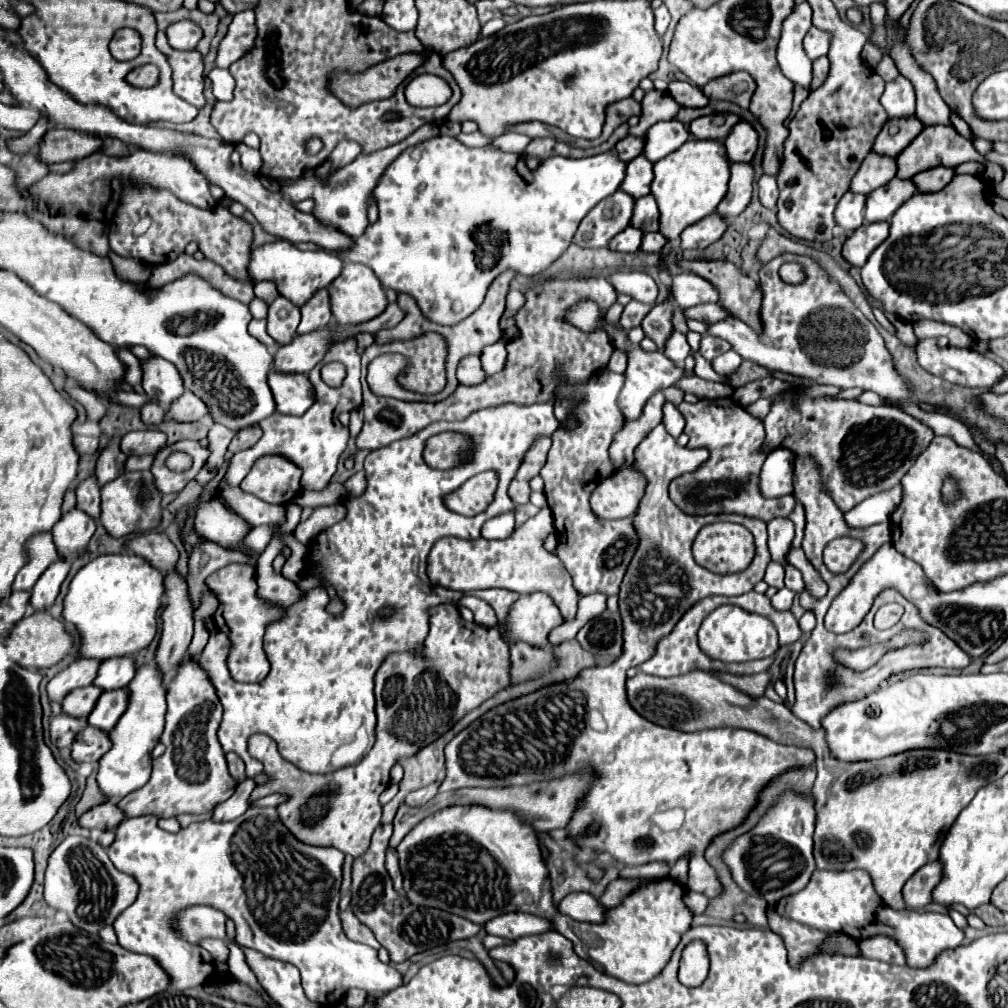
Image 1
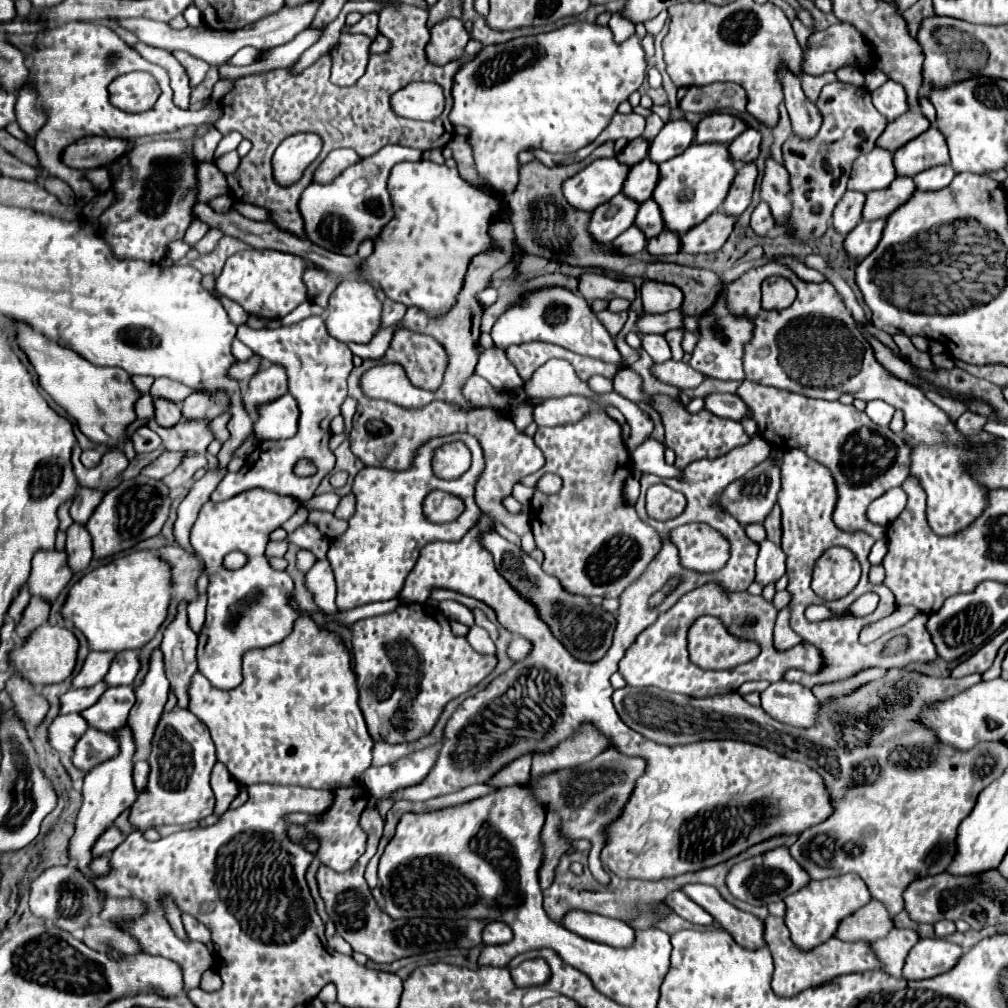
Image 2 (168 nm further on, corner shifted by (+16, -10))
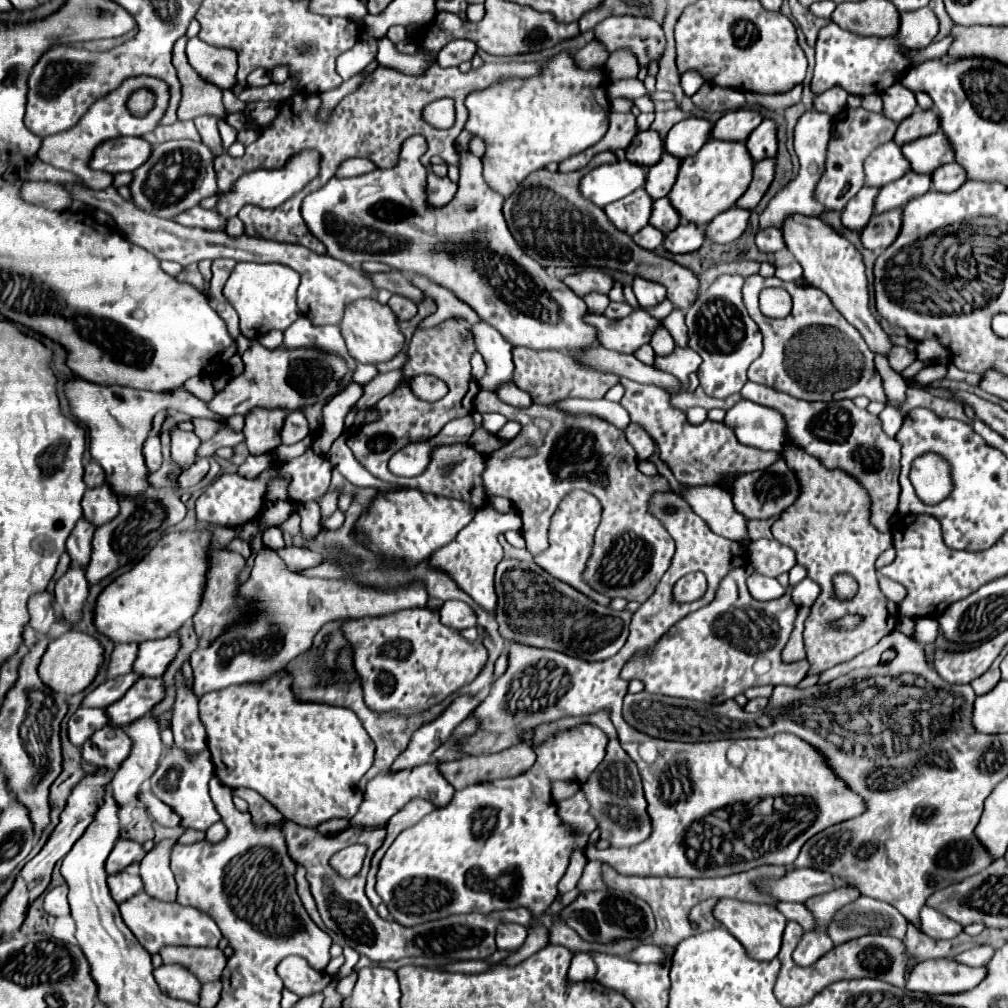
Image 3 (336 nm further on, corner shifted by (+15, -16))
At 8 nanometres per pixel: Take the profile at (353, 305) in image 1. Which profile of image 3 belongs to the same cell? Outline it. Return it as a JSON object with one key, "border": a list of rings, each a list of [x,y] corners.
{"border":[[[357,300],[357,304],[349,304],[339,328],[345,336],[349,356],[361,364],[389,362],[405,346],[405,336],[399,328],[397,316],[387,304],[379,304],[377,300]]]}

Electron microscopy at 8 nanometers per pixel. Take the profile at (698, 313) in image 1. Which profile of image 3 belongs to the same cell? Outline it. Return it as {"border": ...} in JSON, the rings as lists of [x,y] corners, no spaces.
{"border":[[[633,310],[621,320],[609,320],[603,314],[587,314],[585,322],[597,330],[597,340],[603,348],[625,354],[633,354],[639,346],[647,344],[657,324],[661,324],[643,310]]]}

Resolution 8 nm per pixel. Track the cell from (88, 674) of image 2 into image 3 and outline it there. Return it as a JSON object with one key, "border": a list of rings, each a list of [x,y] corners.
{"border":[[[117,644],[113,654],[111,654],[111,666],[109,666],[109,678],[121,676],[133,670],[133,662],[137,660],[139,644]]]}

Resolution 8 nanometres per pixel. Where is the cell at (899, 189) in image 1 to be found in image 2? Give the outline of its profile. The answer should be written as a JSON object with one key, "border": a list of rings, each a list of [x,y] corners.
{"border":[[[896,178],[888,188],[868,192],[864,210],[862,210],[862,220],[870,222],[876,218],[888,218],[900,204],[904,204],[912,192],[916,190],[912,178]]]}

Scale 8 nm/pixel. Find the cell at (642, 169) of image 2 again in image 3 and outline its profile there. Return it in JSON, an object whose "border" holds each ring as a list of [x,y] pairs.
{"border":[[[667,152],[661,156],[659,164],[651,166],[647,172],[647,182],[645,182],[645,190],[649,190],[649,196],[653,196],[653,200],[659,200],[663,196],[667,196],[677,180],[677,172],[681,166],[681,158],[677,156],[669,156]]]}

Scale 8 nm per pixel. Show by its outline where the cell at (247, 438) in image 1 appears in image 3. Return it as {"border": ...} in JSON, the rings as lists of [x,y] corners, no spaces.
{"border":[[[199,458],[197,464],[193,464],[193,468],[181,472],[181,476],[179,476],[179,486],[181,486],[183,490],[195,486],[195,484],[199,484],[199,482],[205,478],[207,472],[209,472],[209,460],[207,460],[207,458]]]}

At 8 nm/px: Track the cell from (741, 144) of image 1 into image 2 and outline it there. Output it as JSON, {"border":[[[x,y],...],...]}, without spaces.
{"border":[[[746,128],[738,138],[732,140],[732,144],[728,144],[728,152],[734,162],[748,164],[756,160],[758,146],[760,146],[760,132],[754,128]]]}

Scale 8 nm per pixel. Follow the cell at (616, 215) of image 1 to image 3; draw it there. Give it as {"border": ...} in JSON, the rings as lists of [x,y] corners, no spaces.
{"border":[[[639,188],[637,192],[609,204],[605,208],[609,220],[623,232],[627,234],[637,234],[643,226],[649,224],[651,218],[651,210],[653,210],[653,200],[651,196],[645,192],[645,188]]]}

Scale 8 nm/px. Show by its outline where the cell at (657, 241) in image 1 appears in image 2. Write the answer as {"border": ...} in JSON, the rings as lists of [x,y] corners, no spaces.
{"border":[[[664,230],[662,234],[658,234],[656,238],[648,240],[646,250],[654,256],[664,256],[664,254],[676,254],[680,250],[680,236],[678,234],[670,234],[668,230]]]}

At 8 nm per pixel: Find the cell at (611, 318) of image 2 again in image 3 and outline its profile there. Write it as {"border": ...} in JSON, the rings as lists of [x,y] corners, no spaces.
{"border":[[[611,302],[611,304],[607,306],[607,310],[605,310],[605,316],[617,320],[617,318],[629,316],[631,312],[633,312],[633,308],[631,308],[627,302]]]}

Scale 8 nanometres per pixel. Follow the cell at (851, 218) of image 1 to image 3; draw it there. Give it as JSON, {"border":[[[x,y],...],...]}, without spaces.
{"border":[[[865,186],[859,190],[859,194],[855,198],[849,200],[845,212],[843,212],[843,224],[847,228],[865,228],[865,224],[869,222],[869,218],[875,212],[875,196],[877,196],[879,188],[873,186]]]}

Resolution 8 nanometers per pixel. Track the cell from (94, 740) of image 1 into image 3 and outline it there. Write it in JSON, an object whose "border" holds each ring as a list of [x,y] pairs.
{"border":[[[107,724],[105,728],[97,730],[85,744],[83,744],[83,758],[93,766],[103,766],[115,770],[131,752],[131,738],[127,736],[125,728],[115,724]]]}

